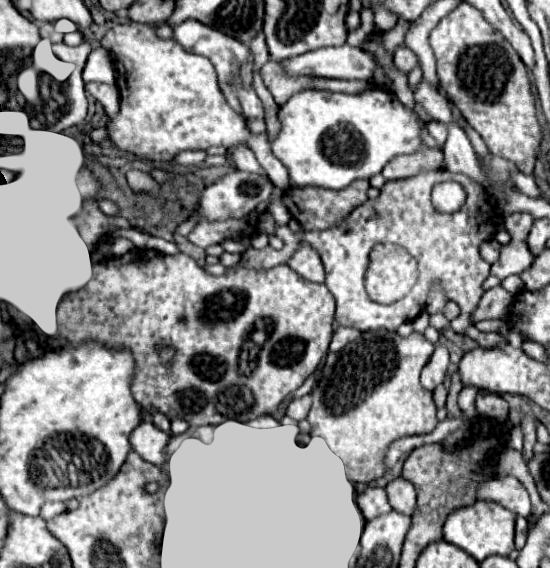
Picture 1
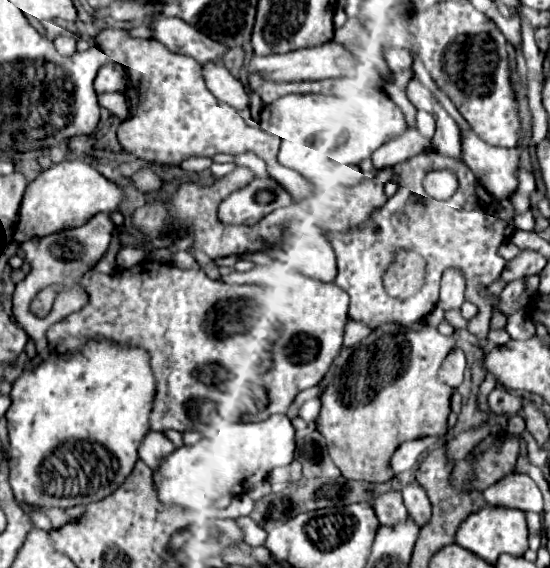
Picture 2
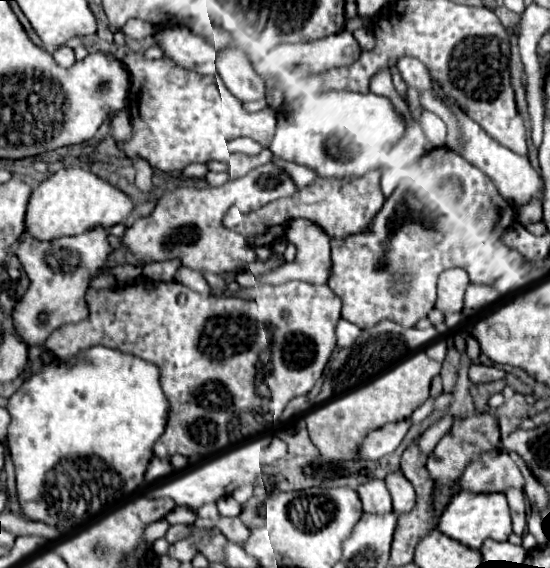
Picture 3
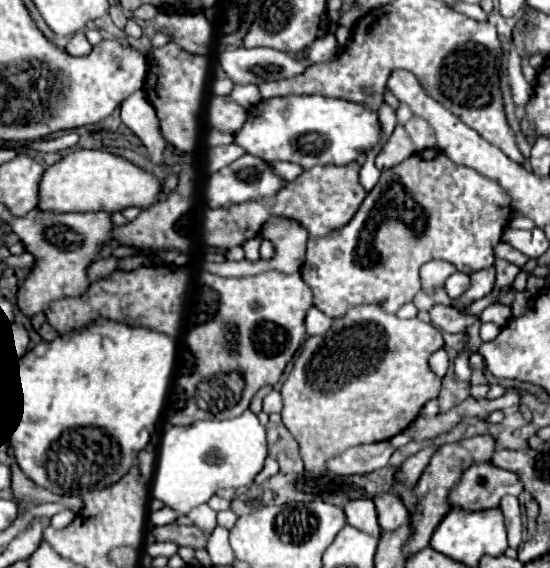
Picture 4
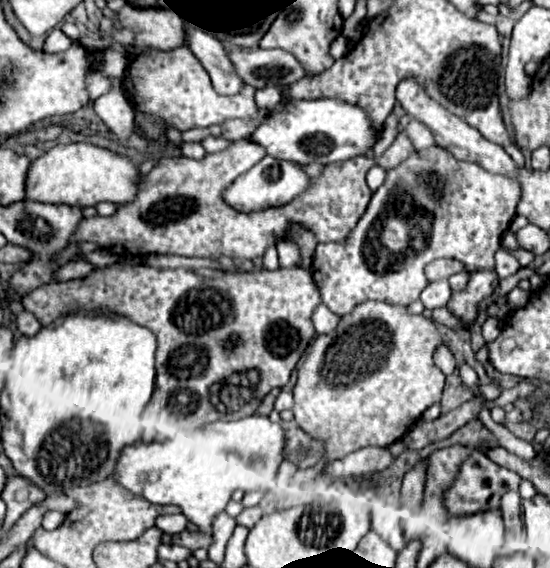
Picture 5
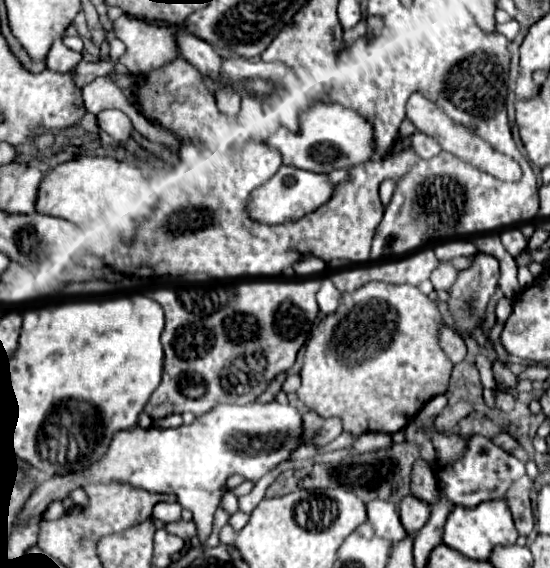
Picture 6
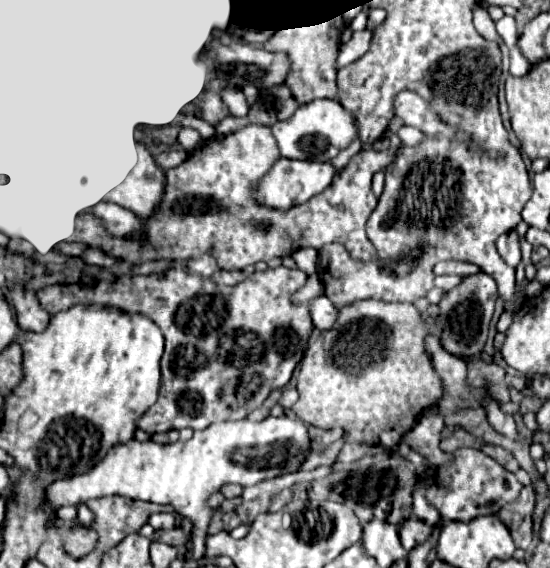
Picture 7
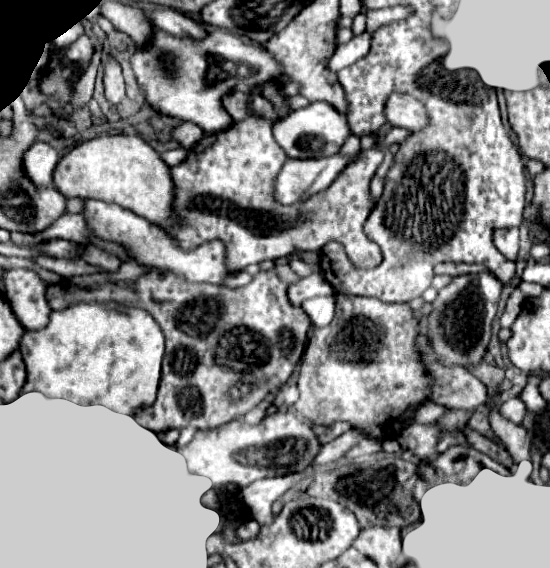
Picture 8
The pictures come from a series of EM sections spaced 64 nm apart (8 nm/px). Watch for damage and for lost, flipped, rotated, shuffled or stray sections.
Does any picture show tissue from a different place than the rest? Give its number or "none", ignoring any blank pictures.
none

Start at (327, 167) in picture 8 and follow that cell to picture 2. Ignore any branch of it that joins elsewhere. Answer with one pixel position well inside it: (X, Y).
(246, 206)

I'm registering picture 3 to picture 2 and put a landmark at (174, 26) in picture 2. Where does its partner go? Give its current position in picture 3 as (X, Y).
(196, 45)

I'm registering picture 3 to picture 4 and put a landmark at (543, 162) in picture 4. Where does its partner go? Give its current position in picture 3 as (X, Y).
(549, 159)

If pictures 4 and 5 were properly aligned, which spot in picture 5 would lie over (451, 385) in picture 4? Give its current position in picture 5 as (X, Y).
(454, 384)

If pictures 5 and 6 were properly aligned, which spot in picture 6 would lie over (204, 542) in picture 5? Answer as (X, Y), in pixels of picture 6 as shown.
(203, 530)

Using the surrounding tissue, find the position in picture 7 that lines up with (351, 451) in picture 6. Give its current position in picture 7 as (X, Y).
(348, 467)

